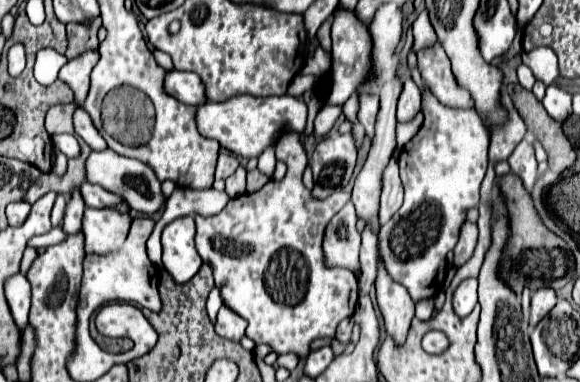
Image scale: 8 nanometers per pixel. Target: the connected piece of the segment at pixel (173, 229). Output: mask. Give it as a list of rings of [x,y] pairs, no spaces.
[[[190,215],[172,221],[162,231],[162,265],[176,283],[186,283],[202,267],[202,259],[194,245],[194,235],[196,227],[194,217]]]

